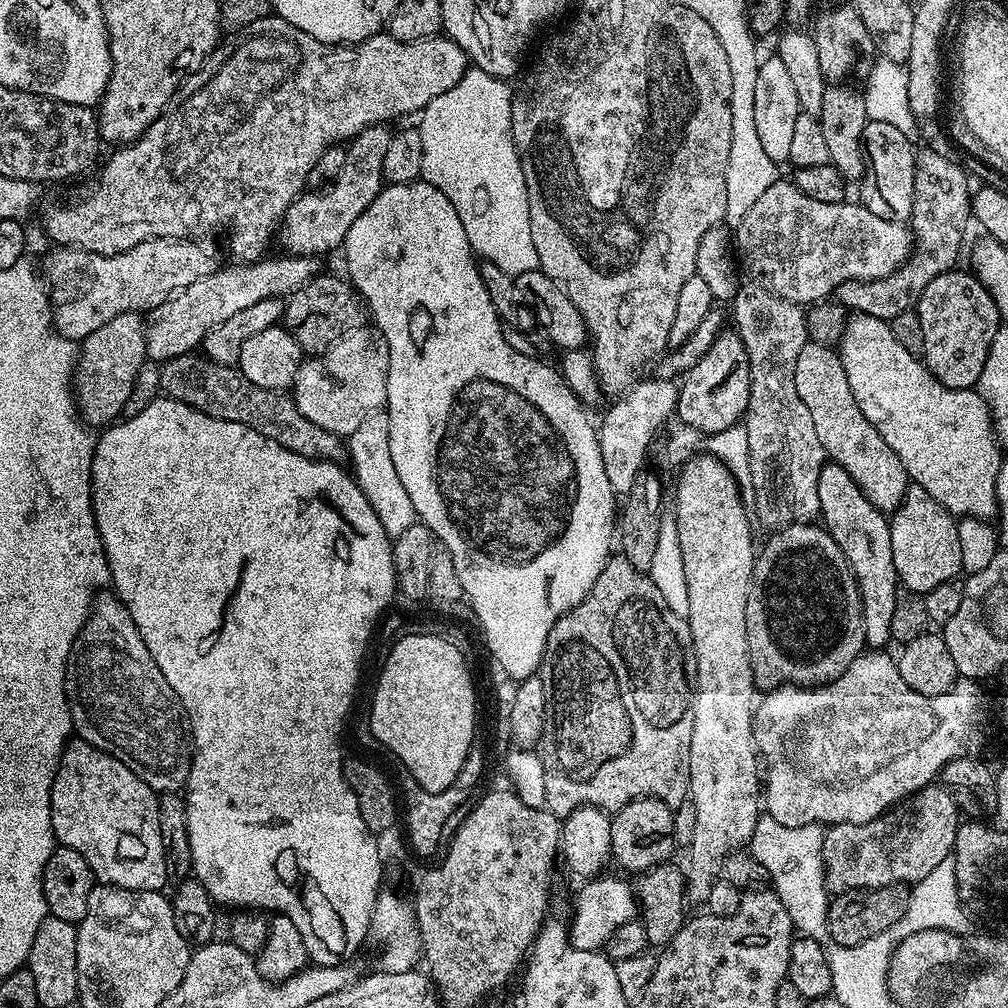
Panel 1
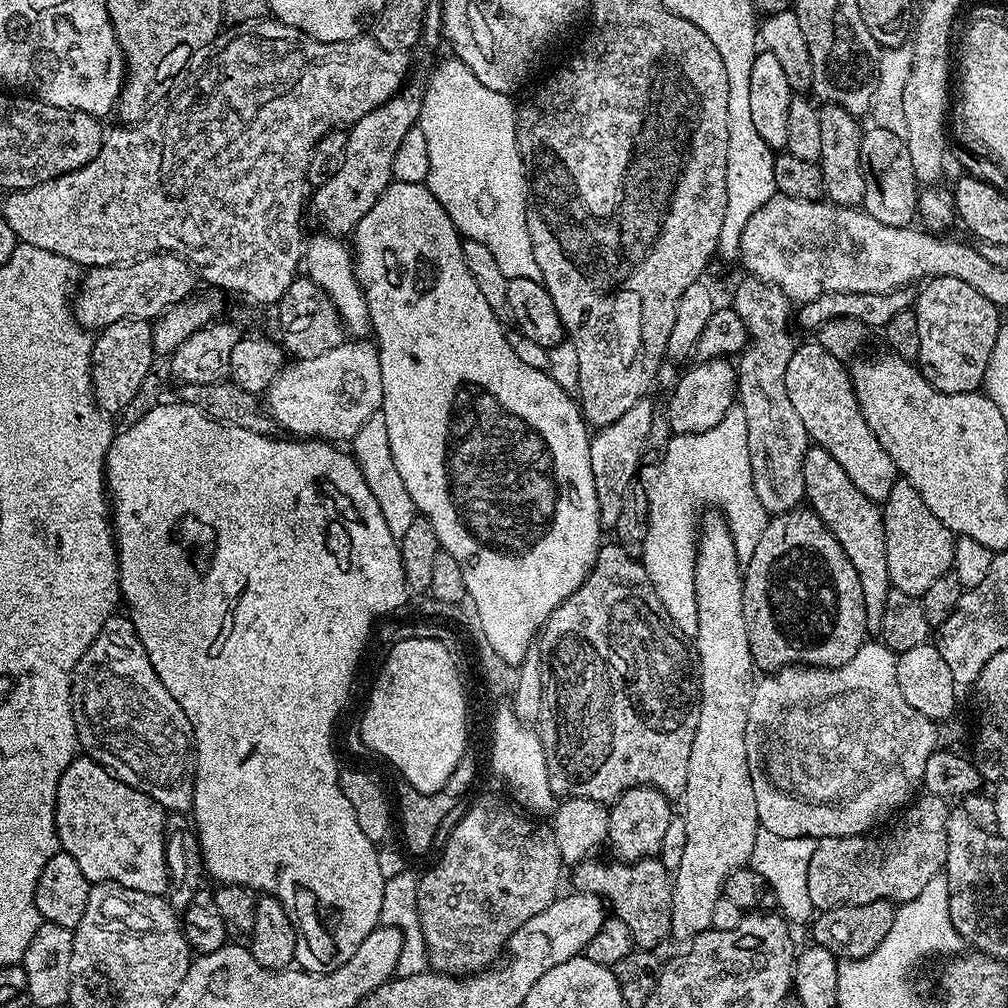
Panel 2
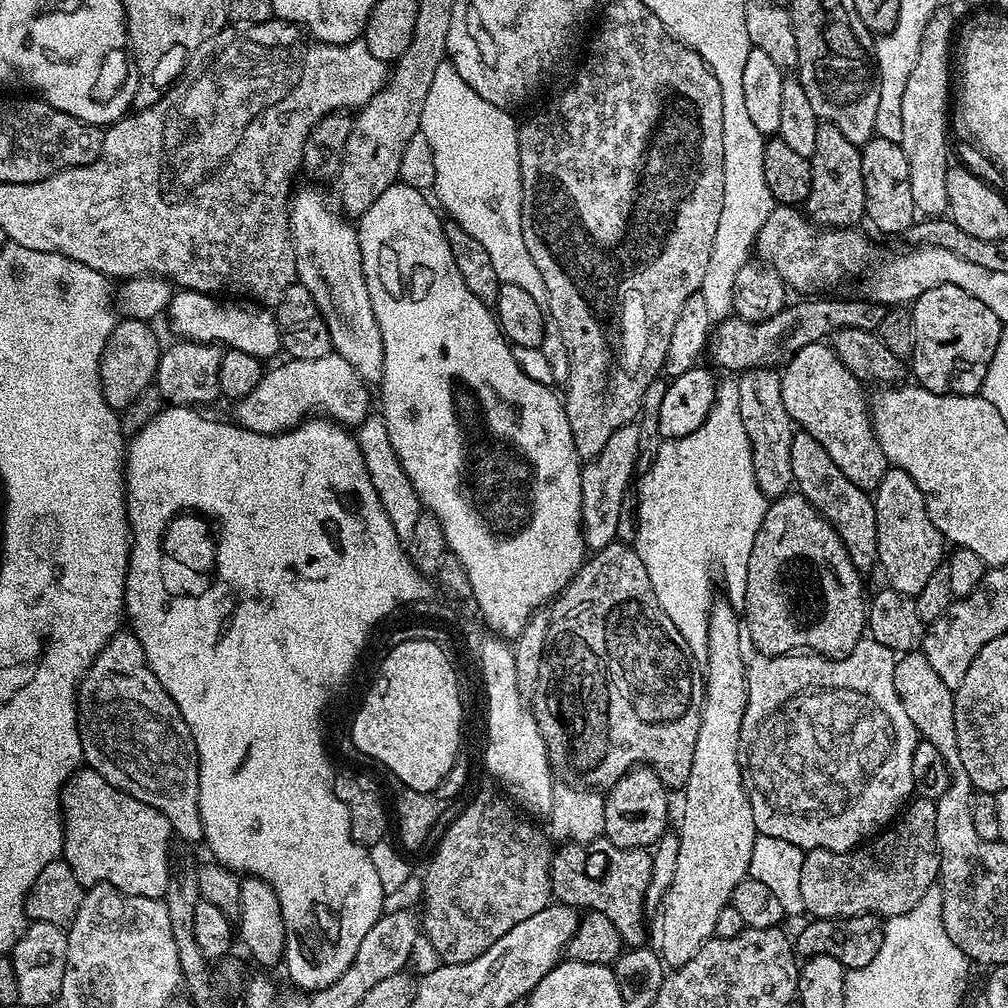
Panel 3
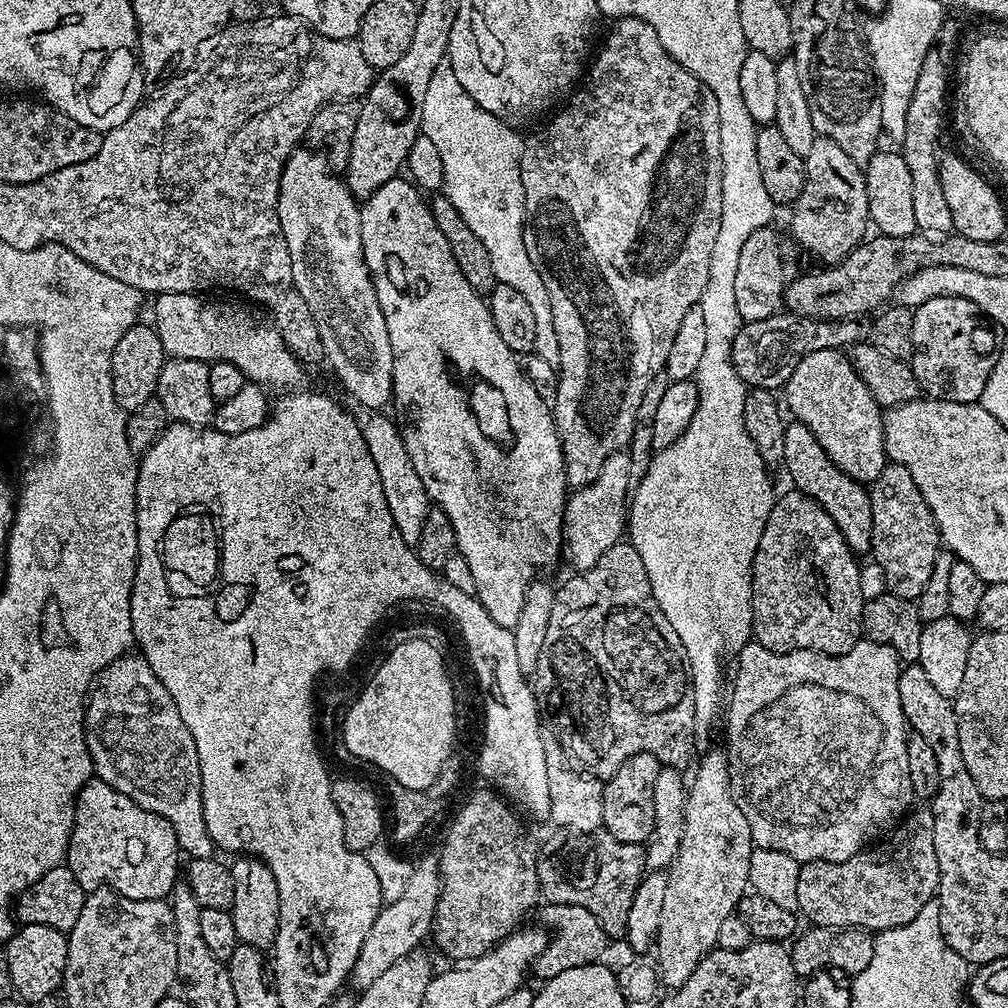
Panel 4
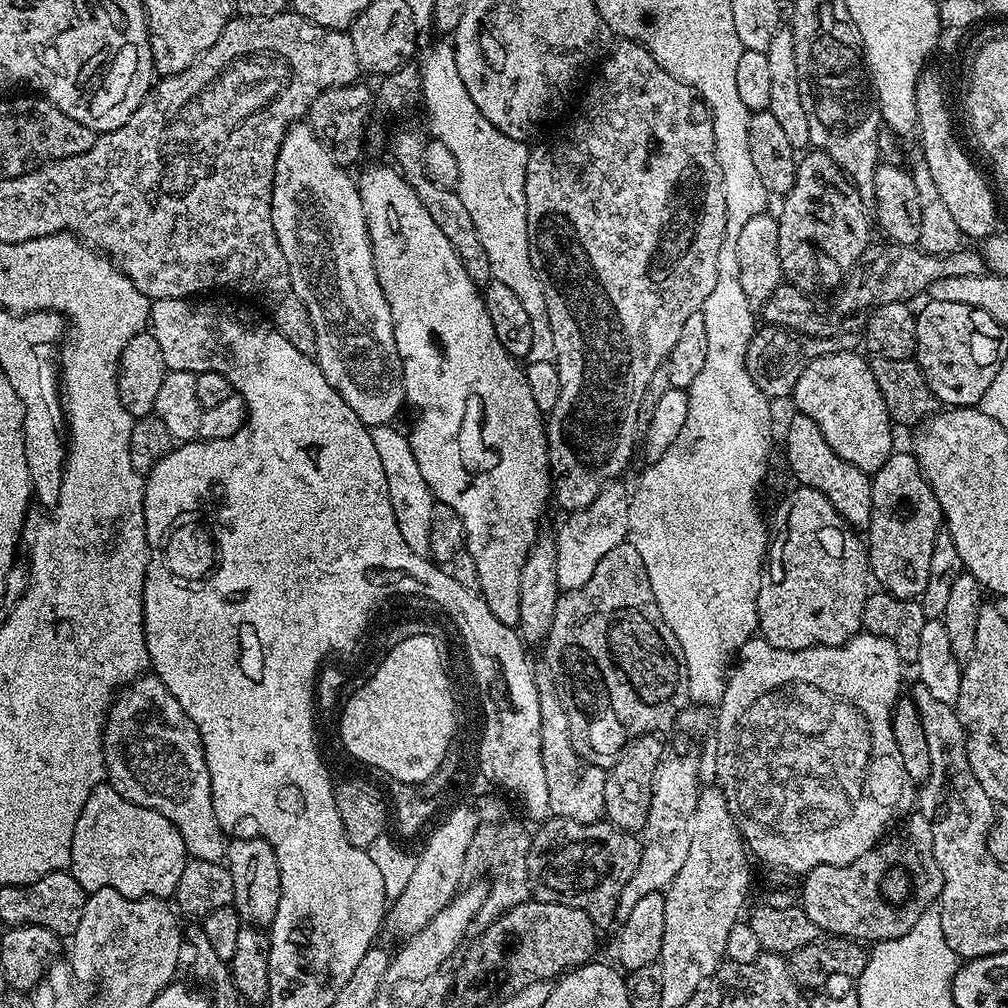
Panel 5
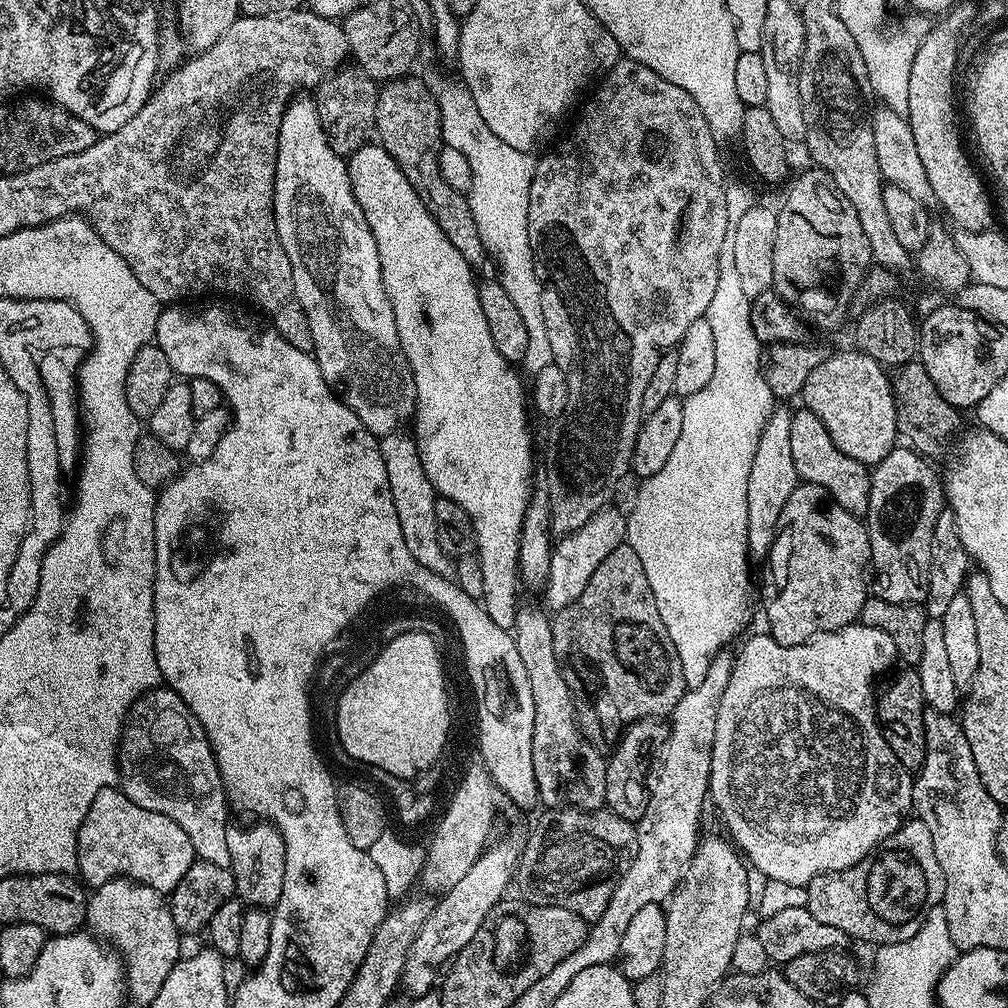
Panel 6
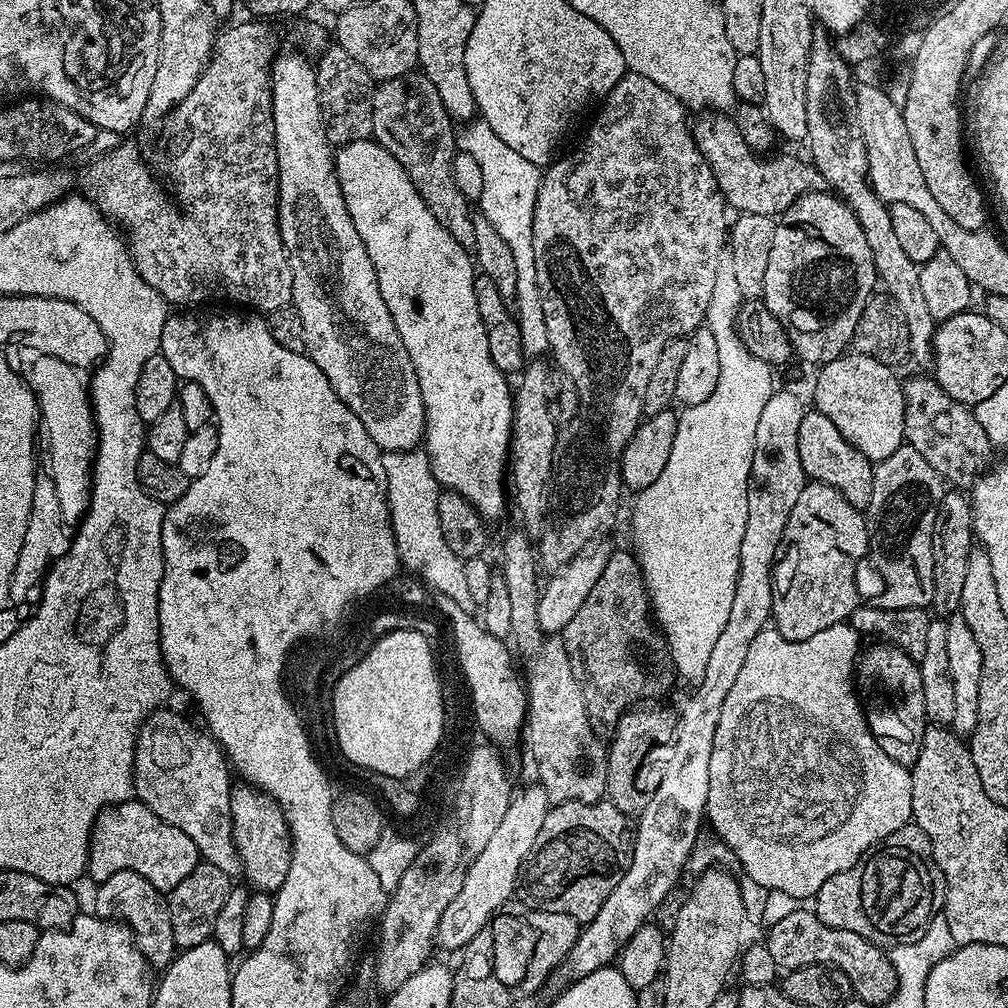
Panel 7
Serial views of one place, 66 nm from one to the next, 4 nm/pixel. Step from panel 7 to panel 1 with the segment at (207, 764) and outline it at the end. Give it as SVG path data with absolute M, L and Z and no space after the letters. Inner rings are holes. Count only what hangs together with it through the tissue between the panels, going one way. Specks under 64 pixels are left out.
M111 595L103 596L93 603L88 621L82 626L68 659L64 692L68 696L75 735L130 766L130 770L157 794L180 792L187 785L192 765L192 741L184 708L174 690L170 690L170 682L162 678L158 662L150 658L150 650L146 650L146 642L142 642L138 626L134 626L134 618L130 618L126 606Z

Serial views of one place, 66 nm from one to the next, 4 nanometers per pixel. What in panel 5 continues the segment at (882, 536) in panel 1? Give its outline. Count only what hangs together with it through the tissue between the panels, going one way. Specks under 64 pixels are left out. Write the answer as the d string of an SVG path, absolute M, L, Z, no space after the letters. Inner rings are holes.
M793 415L788 429L784 432L784 456L788 459L788 468L796 475L797 485L818 490L818 494L826 494L830 498L830 506L838 510L841 518L851 528L867 530L872 513L872 476L858 470L858 466L850 466L846 458L838 458L834 450L830 450L830 442L818 430L818 422L814 418Z

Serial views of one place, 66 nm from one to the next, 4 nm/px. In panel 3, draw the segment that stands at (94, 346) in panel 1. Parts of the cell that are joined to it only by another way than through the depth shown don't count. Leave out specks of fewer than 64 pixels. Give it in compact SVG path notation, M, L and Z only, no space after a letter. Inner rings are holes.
M124 318L110 334L100 359L100 381L106 402L111 408L123 410L130 406L130 402L134 402L134 398L138 398L138 394L142 394L155 381L162 343L152 327L146 320Z

